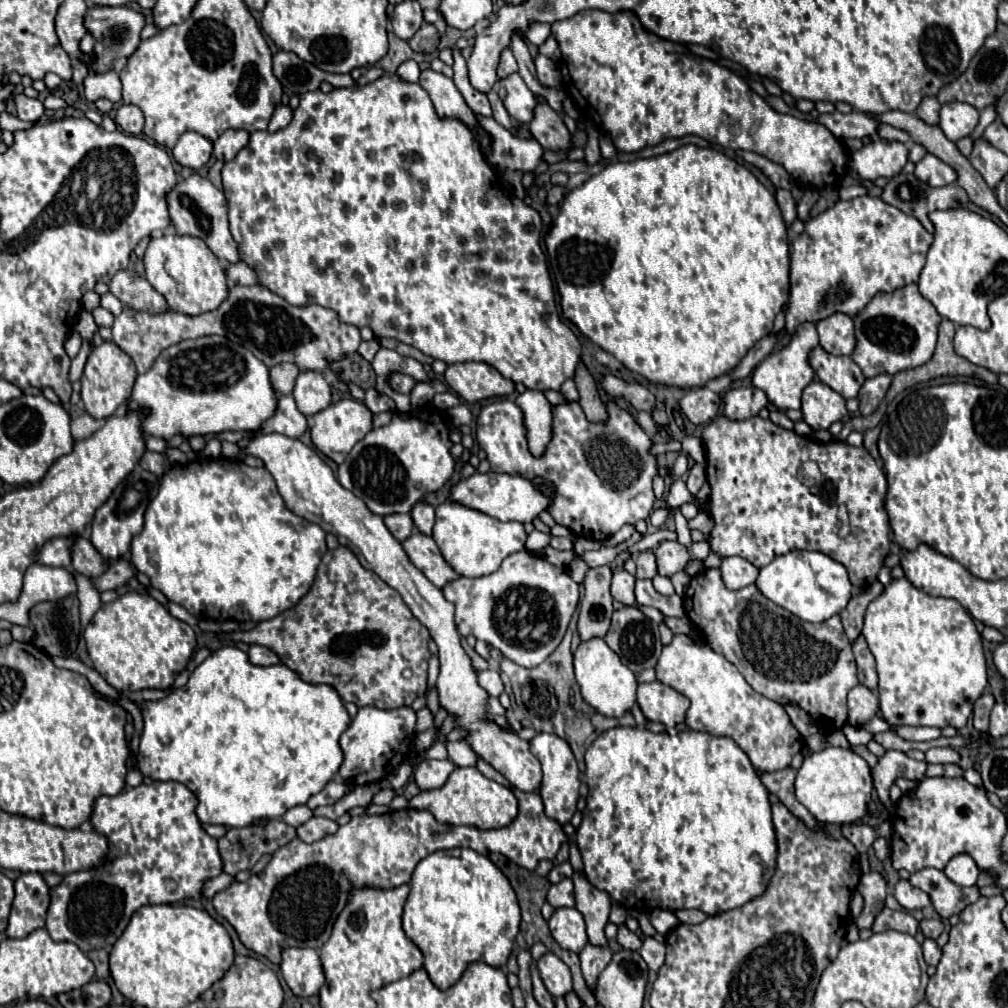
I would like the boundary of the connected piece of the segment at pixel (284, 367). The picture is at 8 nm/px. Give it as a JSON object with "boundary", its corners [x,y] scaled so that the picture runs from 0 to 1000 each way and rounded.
{"boundary":[[[289,359],[275,361],[273,365],[267,367],[267,371],[269,371],[269,381],[277,393],[289,393],[291,391],[291,381],[293,381],[293,375],[297,371],[295,361],[289,361]]]}

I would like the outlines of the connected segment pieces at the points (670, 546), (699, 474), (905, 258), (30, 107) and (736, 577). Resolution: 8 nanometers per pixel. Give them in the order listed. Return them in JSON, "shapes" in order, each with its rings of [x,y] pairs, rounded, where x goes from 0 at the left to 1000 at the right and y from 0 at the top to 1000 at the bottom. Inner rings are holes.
{"shapes":[[[[660,536],[654,540],[654,544],[650,546],[652,552],[652,565],[656,571],[666,573],[670,567],[678,565],[682,556],[684,556],[684,546],[680,542],[676,542],[672,536]]],[[[688,460],[682,470],[682,484],[688,492],[691,492],[693,484],[699,480],[699,464],[695,460]]],[[[852,194],[846,198],[832,198],[826,206],[814,210],[811,216],[805,216],[799,220],[799,228],[795,232],[789,232],[785,238],[785,294],[781,300],[781,310],[779,310],[779,329],[781,333],[787,333],[791,329],[793,321],[799,319],[807,319],[811,321],[813,317],[818,317],[820,313],[826,313],[828,310],[836,310],[844,315],[848,315],[852,310],[856,310],[856,306],[866,298],[868,292],[872,290],[888,290],[900,282],[908,282],[912,278],[912,270],[916,268],[918,262],[918,254],[920,254],[920,246],[924,246],[924,238],[926,234],[912,222],[912,218],[908,218],[908,214],[900,214],[898,210],[894,210],[892,206],[878,202],[874,196],[864,196],[864,194]]],[[[19,93],[15,97],[15,105],[17,105],[17,117],[21,117],[25,121],[33,121],[39,115],[43,115],[43,101],[37,97],[27,97],[27,95]]],[[[717,554],[715,562],[715,573],[723,585],[735,585],[751,575],[753,565],[743,560],[739,554]]]]}

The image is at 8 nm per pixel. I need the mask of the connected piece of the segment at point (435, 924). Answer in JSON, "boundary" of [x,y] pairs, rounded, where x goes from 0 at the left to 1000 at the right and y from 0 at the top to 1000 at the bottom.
{"boundary":[[[465,841],[430,845],[412,859],[406,879],[408,885],[400,903],[400,923],[418,942],[422,950],[420,960],[436,982],[447,980],[469,954],[481,954],[489,960],[499,960],[503,956],[511,938],[511,929],[515,927],[517,907],[505,873],[483,849]]]}

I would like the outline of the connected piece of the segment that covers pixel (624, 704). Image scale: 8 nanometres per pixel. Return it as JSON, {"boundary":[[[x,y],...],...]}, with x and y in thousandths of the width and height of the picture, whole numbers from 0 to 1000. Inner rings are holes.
{"boundary":[[[596,633],[574,639],[570,647],[570,673],[576,683],[578,694],[602,712],[616,712],[630,700],[632,673],[620,659],[616,659],[614,651]]]}

